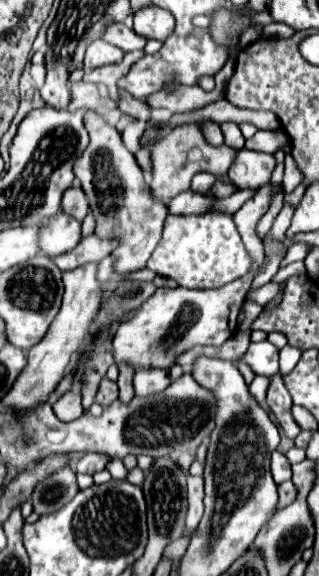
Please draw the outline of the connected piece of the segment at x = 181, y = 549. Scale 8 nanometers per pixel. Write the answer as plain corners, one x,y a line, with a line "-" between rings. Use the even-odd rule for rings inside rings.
180,536
176,542
172,542
172,544
168,544
166,546
166,550
164,550
164,556
166,558
174,558
174,556
182,556
184,552
186,552
186,548
188,548
188,542
190,542
190,536

